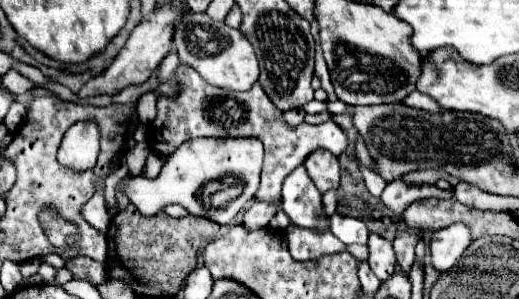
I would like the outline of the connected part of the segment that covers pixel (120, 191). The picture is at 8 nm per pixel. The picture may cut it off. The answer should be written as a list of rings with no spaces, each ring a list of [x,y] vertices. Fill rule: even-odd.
[[[126,175],[124,179],[118,181],[118,185],[116,185],[116,205],[108,211],[108,217],[116,215],[118,211],[122,211],[122,209],[126,209],[126,207],[130,205],[130,201],[128,201],[128,197],[126,197],[126,193],[124,193],[124,187],[128,185],[128,181],[130,181],[132,177],[134,177],[134,175]]]

